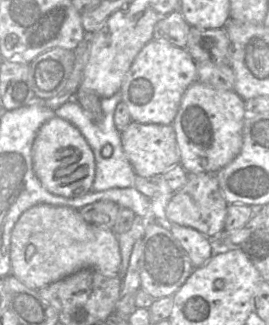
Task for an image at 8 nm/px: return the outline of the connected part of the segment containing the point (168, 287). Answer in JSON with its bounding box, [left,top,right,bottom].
[140,223,194,299]

